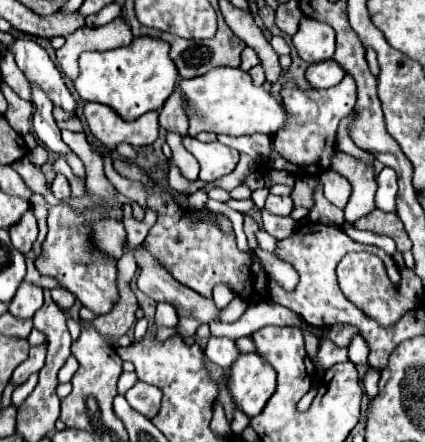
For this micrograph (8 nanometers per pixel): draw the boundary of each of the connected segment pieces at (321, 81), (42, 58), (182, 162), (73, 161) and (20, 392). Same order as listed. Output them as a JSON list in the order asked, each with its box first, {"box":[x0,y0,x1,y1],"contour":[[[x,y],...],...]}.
[{"box":[306,60,344,88],"contour":[[[324,60],[324,62],[316,62],[310,64],[306,70],[306,80],[310,82],[312,88],[332,88],[336,84],[340,84],[340,80],[344,78],[344,70],[334,62],[334,60]]]},{"box":[10,38,76,112],"contour":[[[18,38],[10,50],[16,56],[16,64],[24,72],[28,82],[40,86],[54,106],[60,106],[68,112],[76,110],[76,102],[72,94],[68,92],[60,70],[48,58],[44,48],[40,48],[34,40]]]},{"box":[162,134,198,182],"contour":[[[168,134],[166,142],[168,142],[168,146],[172,148],[172,158],[164,164],[162,170],[166,172],[168,166],[174,164],[174,166],[182,172],[182,176],[184,176],[186,180],[190,180],[190,182],[198,180],[198,162],[196,162],[196,158],[182,146],[182,138],[180,138],[178,134]]]},{"box":[66,152,86,180],"contour":[[[71,152],[70,154],[66,155],[66,161],[68,162],[76,177],[82,180],[86,179],[86,175],[83,173],[83,162],[76,154]]]},{"box":[12,374,38,406],"contour":[[[32,374],[26,382],[22,382],[22,384],[14,390],[14,394],[12,394],[12,404],[14,404],[14,406],[20,406],[20,404],[26,400],[26,396],[34,390],[36,384],[38,384],[38,374]]]}]

